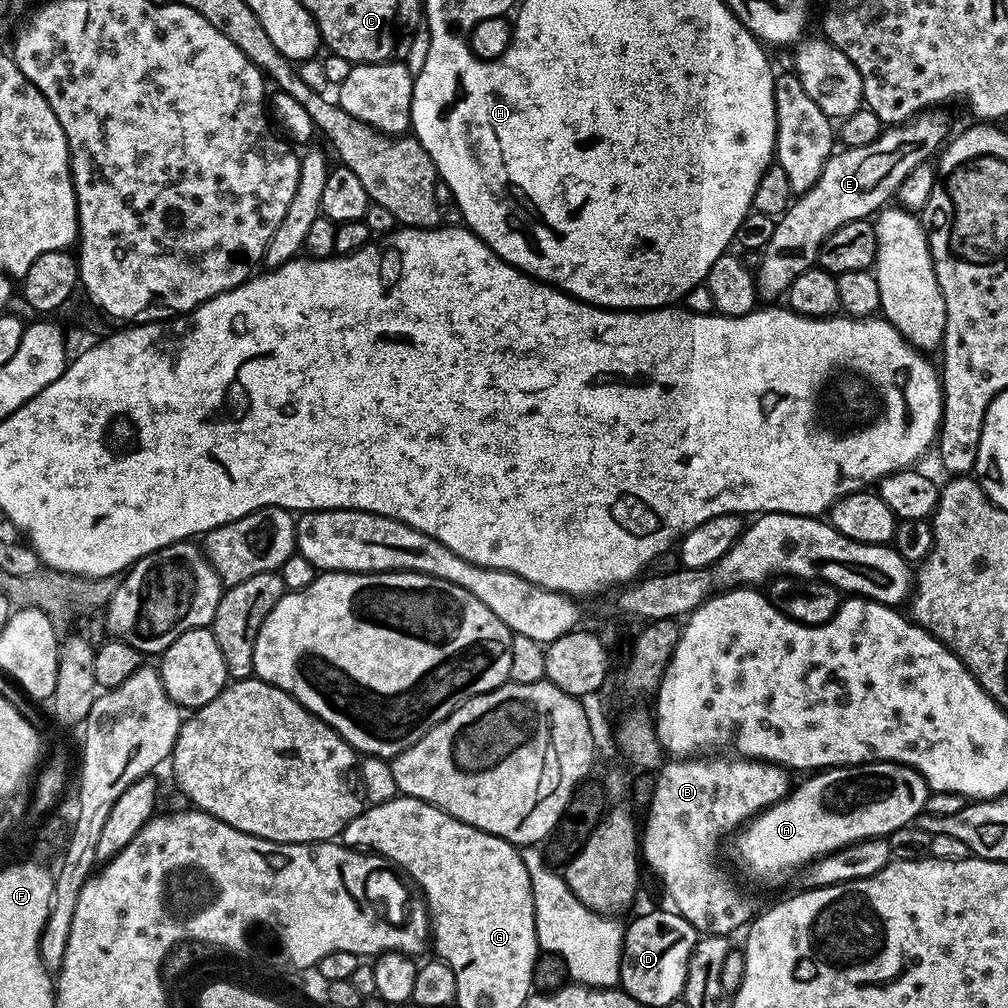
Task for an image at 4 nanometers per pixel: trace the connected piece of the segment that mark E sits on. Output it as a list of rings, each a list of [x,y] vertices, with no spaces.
[[[936,110],[931,114],[921,114],[911,120],[905,120],[902,124],[885,127],[881,131],[880,137],[874,142],[857,148],[845,147],[840,150],[844,152],[837,151],[829,158],[818,182],[814,182],[814,186],[810,186],[810,190],[799,193],[793,199],[787,212],[777,219],[774,238],[770,238],[770,242],[762,249],[760,266],[754,272],[756,290],[761,301],[779,301],[776,299],[779,296],[781,299],[787,293],[794,278],[798,278],[798,274],[802,274],[807,268],[811,268],[817,263],[822,242],[826,242],[826,238],[830,238],[830,234],[834,234],[834,230],[838,230],[838,226],[855,220],[867,220],[873,214],[879,213],[891,201],[888,199],[891,196],[893,199],[899,193],[902,178],[906,178],[906,174],[910,174],[910,170],[914,170],[914,166],[918,166],[924,160],[932,160],[941,151],[946,137],[949,135],[948,120],[942,113],[943,111]]]

